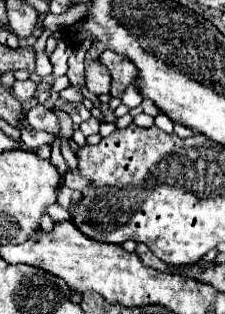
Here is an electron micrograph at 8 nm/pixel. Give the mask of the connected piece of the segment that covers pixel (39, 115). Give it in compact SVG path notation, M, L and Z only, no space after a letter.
M42 104L30 108L28 114L26 114L26 120L28 120L28 124L32 128L38 128L38 130L44 130L44 132L50 132L50 134L54 134L54 132L60 130L56 114L52 110L44 108Z

